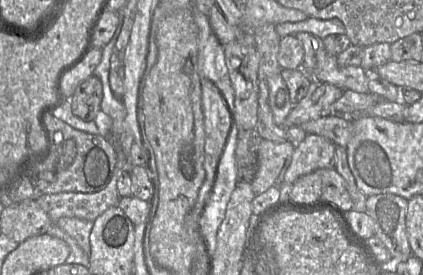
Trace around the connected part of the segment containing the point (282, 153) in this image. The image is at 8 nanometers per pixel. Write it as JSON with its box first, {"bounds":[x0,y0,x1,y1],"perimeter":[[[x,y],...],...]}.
{"bounds":[251,139,294,195],"perimeter":[[[262,139],[258,149],[257,171],[251,182],[255,195],[262,194],[275,185],[286,158],[293,154],[294,149],[288,141],[276,143]]]}

